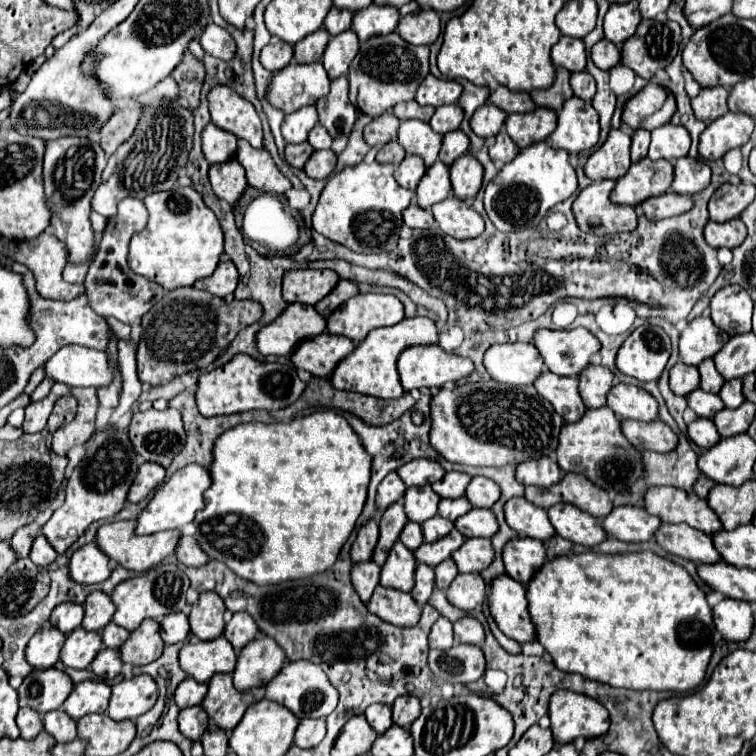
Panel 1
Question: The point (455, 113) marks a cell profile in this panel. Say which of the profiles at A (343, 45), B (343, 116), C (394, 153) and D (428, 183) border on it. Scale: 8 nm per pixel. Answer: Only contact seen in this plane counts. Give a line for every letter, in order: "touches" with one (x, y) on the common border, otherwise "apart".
A: apart
B: apart
C: apart
D: apart

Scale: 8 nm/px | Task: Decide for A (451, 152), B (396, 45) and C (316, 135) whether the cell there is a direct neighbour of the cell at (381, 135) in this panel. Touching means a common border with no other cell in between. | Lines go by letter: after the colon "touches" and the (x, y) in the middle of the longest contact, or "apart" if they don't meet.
A: apart
B: touches (381, 113)
C: apart

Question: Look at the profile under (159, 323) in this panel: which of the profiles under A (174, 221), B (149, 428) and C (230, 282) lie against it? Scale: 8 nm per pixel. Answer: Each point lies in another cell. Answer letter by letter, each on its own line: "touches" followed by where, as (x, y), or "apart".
A: touches (178, 287)
B: apart
C: touches (212, 294)

